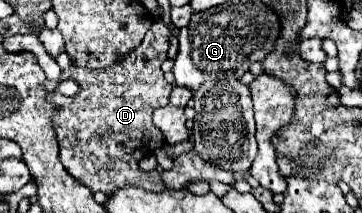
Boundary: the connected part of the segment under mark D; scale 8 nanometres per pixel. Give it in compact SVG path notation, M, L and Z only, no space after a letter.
M157 19L135 53L127 55L121 63L97 71L83 67L61 71L59 79L77 79L81 91L75 97L65 97L59 91L47 95L47 101L57 109L51 125L61 147L61 163L93 193L103 191L109 195L127 185L145 191L165 191L161 175L157 171L141 171L139 161L165 145L165 137L153 125L151 115L157 107L169 103L171 85L161 71L161 63L167 59L169 37L169 27Z

